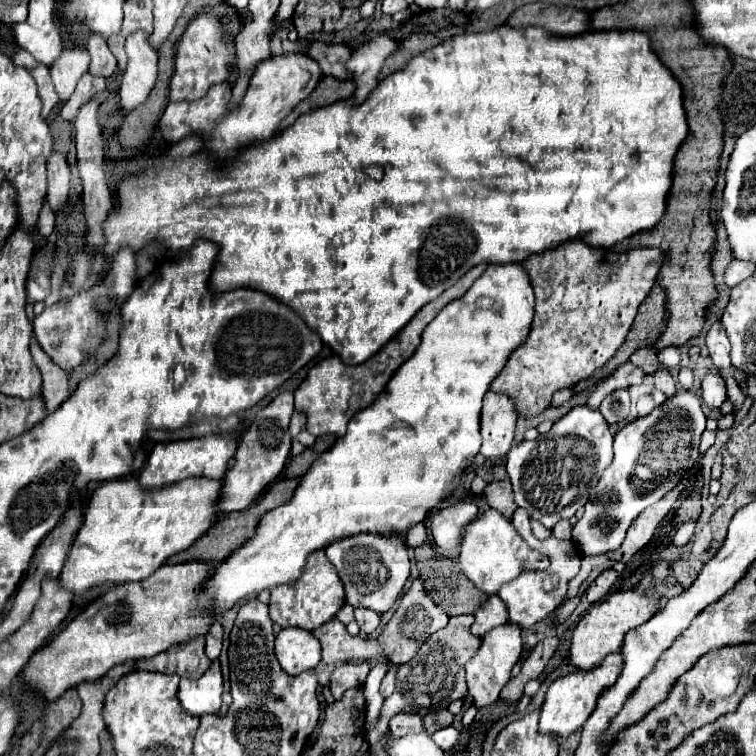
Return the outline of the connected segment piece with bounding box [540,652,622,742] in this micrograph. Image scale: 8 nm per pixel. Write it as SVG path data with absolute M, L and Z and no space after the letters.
M614 652L606 656L606 660L594 670L580 672L580 674L568 674L568 676L554 680L546 692L546 700L540 710L540 734L546 734L560 742L560 740L566 740L570 734L574 734L576 730L580 730L582 724L588 720L590 712L594 710L600 692L614 684L620 670L622 670L622 656Z

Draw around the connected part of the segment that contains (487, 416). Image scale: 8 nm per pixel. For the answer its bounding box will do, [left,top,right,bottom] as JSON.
[482,392,516,458]

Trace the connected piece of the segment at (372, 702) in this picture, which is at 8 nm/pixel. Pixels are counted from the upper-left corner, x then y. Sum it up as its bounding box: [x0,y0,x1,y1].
[362,664,390,724]

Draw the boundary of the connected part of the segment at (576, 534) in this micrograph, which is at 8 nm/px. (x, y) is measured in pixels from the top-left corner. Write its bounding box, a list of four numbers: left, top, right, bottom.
[572,390,706,556]

